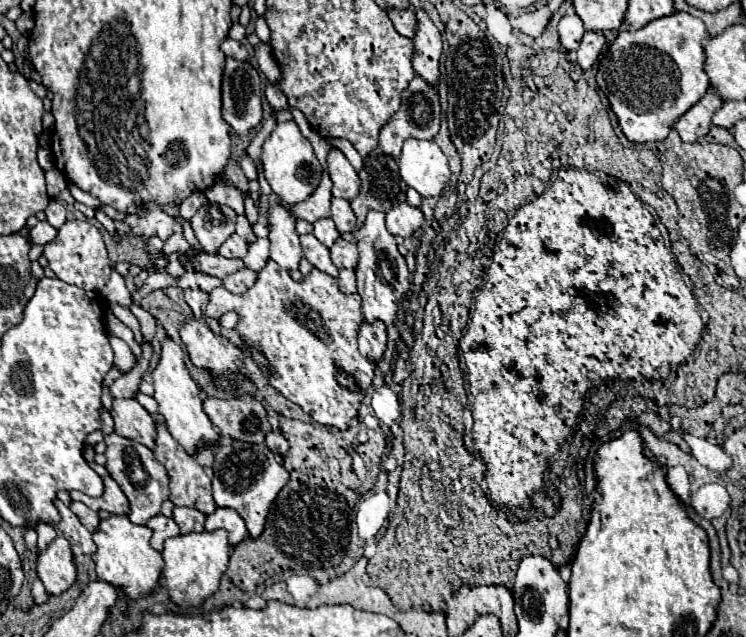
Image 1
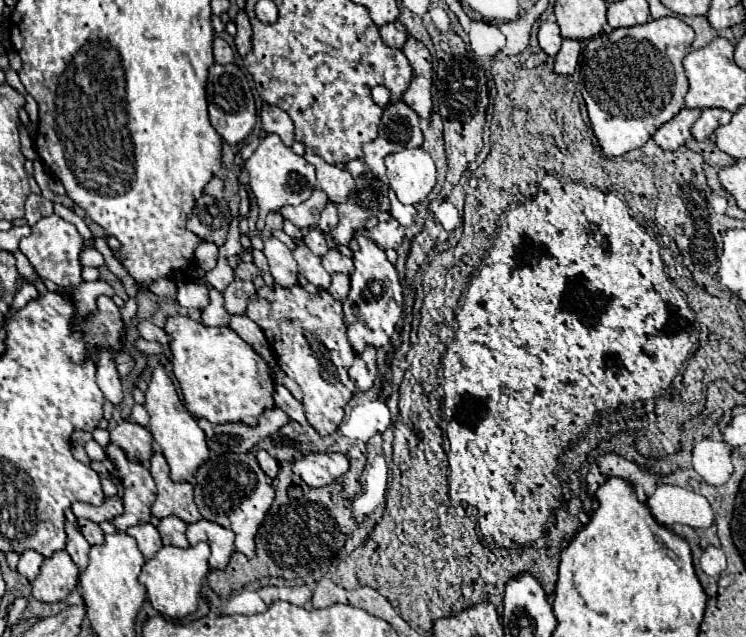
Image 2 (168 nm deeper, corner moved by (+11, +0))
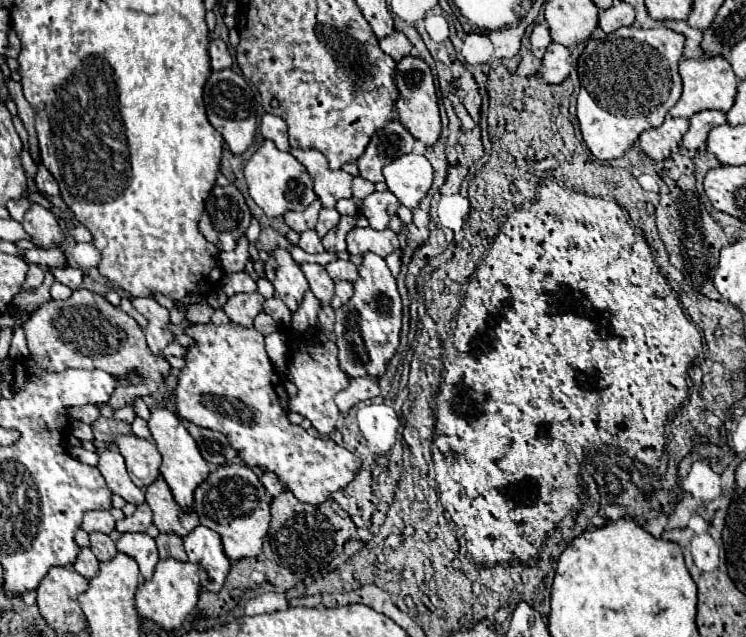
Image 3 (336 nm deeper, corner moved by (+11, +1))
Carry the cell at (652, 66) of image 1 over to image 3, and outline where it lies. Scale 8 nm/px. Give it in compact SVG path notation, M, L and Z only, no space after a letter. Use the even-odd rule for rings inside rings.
M620 27L606 39L590 39L578 57L580 93L576 117L584 143L598 161L622 157L646 129L660 127L668 109L682 95L678 61L684 51L684 35L672 29Z

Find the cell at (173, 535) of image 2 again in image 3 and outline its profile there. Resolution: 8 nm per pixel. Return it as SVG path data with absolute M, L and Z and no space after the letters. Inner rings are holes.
M158 535L156 537L156 545L158 545L158 553L160 559L172 557L172 559L180 559L180 561L188 561L186 553L184 553L184 545L182 539L176 535Z

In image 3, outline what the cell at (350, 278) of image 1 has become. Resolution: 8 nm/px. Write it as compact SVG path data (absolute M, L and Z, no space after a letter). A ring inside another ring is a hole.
M338 281L338 283L336 283L336 295L334 295L334 299L332 299L332 307L338 309L338 307L342 307L344 303L348 303L348 299L352 297L352 293L354 293L352 283L348 283L348 281Z

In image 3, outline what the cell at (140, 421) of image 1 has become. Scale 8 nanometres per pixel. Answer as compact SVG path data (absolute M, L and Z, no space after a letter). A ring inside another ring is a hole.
M120 435L116 439L116 445L126 461L128 475L136 487L146 489L160 477L162 457L154 443L136 435Z

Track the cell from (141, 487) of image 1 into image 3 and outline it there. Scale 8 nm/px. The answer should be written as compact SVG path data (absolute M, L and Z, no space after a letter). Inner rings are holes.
M146 503L138 505L136 513L132 517L124 517L122 521L116 521L116 531L120 533L142 533L152 525L152 511Z

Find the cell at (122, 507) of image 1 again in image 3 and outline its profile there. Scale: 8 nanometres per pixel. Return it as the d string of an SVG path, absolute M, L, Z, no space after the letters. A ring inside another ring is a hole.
M88 511L84 513L84 521L82 521L82 529L86 533L112 533L114 531L114 517L110 515L110 511Z

